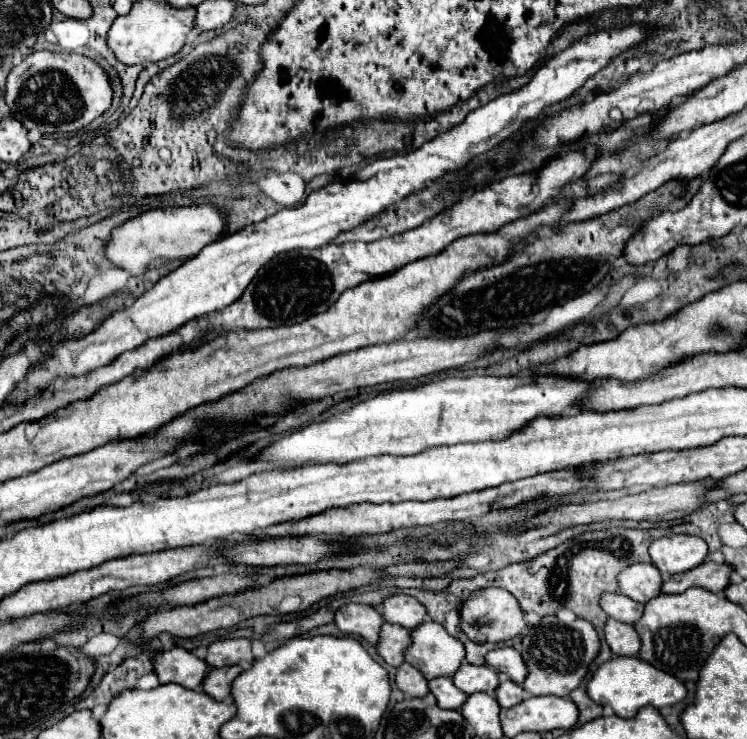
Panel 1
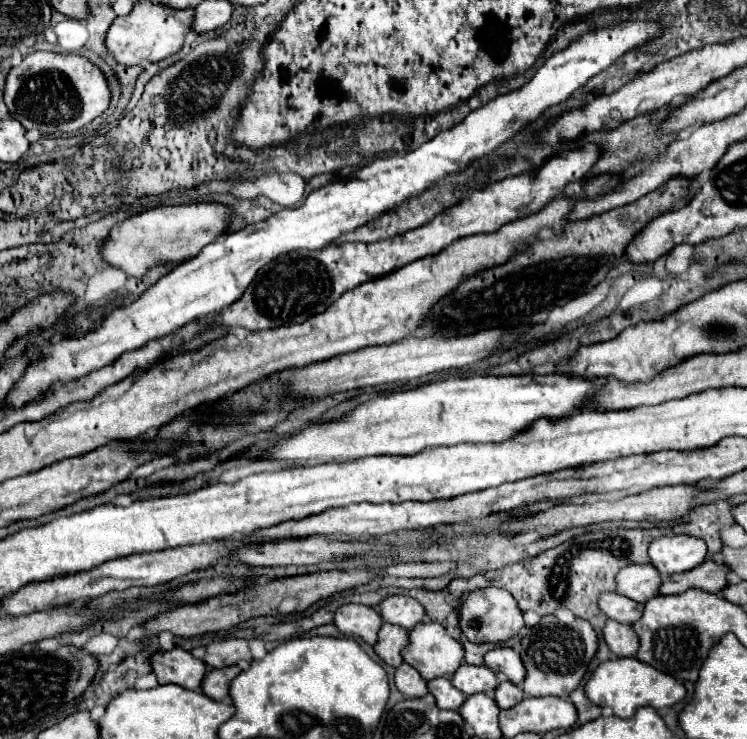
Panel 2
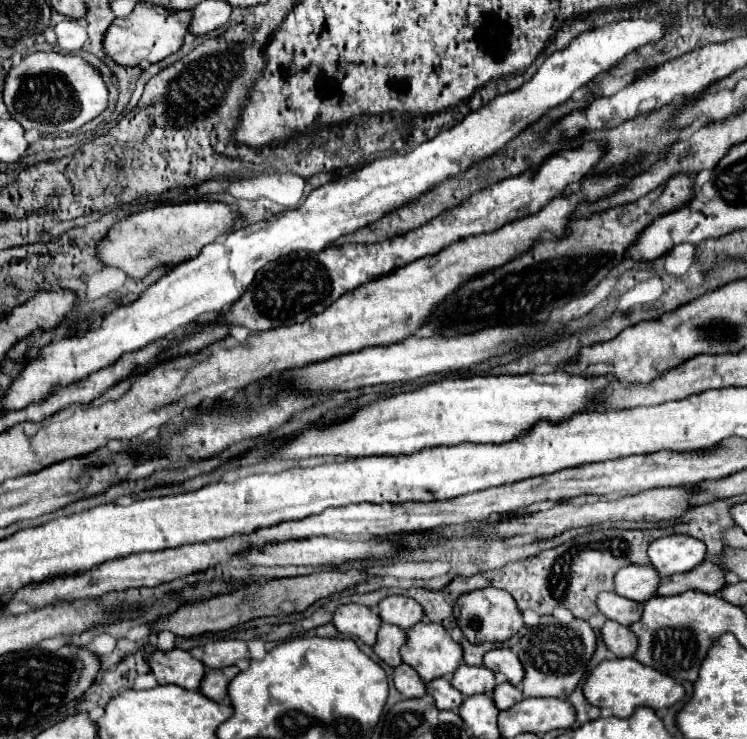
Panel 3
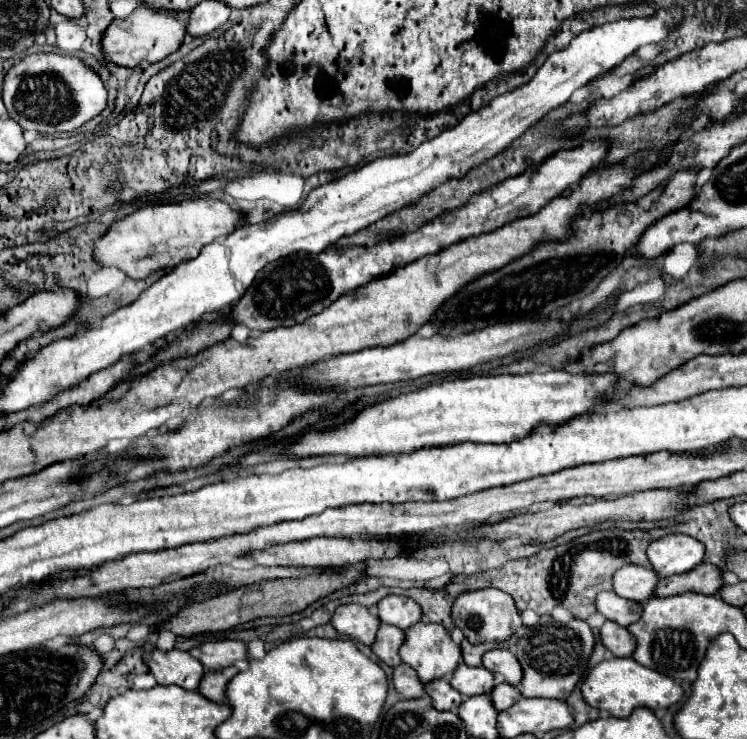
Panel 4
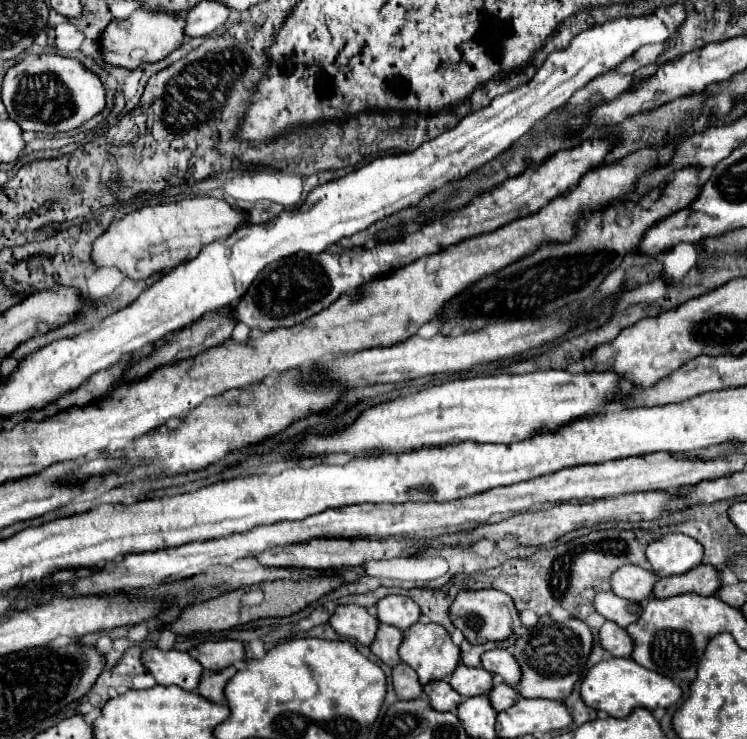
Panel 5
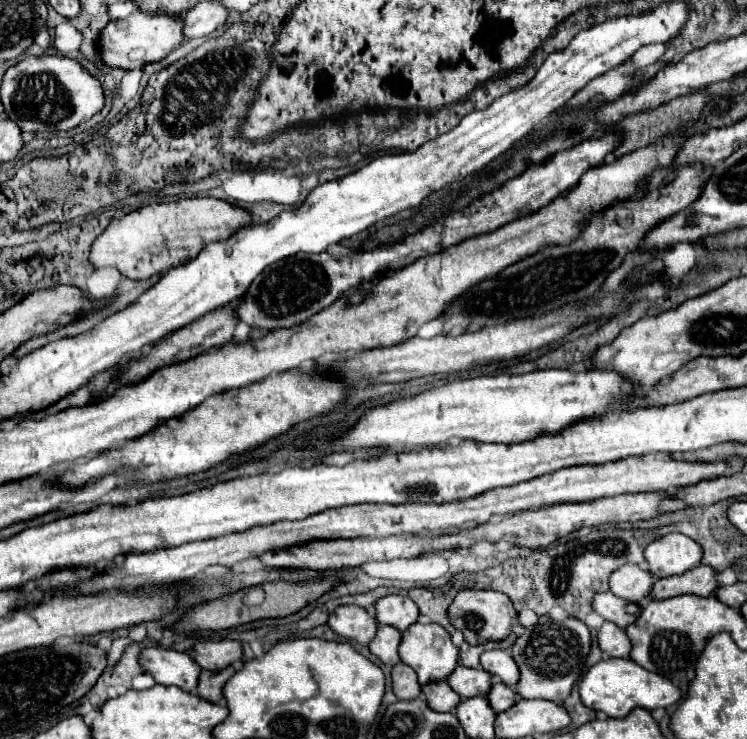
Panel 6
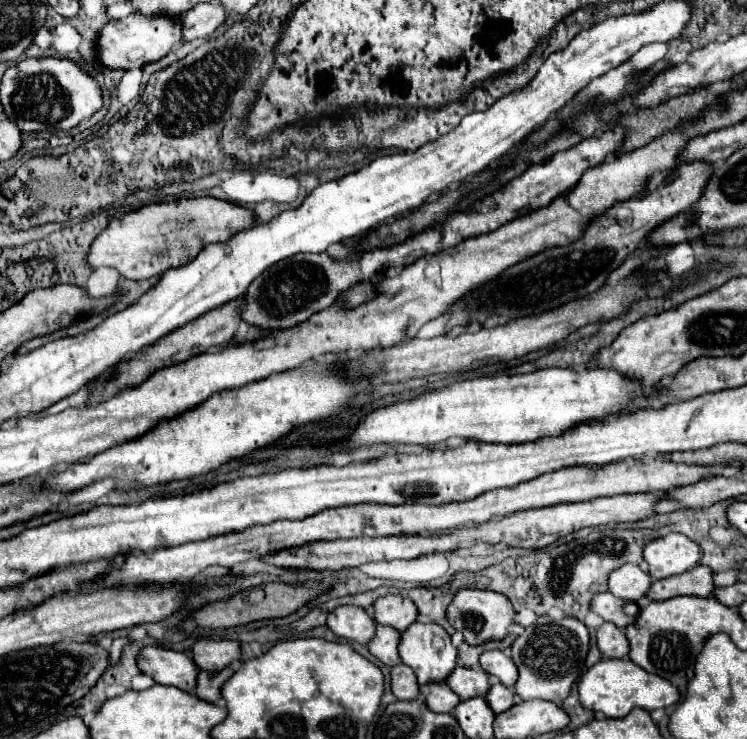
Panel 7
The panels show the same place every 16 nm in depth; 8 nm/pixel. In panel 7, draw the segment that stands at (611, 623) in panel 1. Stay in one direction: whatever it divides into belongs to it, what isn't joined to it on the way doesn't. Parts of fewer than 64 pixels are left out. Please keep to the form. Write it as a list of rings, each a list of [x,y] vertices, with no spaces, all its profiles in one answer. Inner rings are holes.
[[[604,622],[596,630],[596,644],[598,644],[598,650],[608,658],[626,658],[630,648],[624,632],[610,622]]]

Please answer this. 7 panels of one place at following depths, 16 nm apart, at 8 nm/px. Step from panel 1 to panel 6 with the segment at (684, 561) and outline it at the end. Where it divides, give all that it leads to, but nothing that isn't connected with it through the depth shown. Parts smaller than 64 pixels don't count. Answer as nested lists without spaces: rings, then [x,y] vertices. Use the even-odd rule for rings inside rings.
[[[666,534],[646,546],[644,558],[650,564],[650,574],[660,580],[698,566],[702,548],[684,534]]]

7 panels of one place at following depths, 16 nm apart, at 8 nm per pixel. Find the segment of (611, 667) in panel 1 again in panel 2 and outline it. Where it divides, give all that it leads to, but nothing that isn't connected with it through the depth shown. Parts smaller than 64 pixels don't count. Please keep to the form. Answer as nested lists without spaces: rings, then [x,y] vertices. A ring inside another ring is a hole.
[[[610,658],[590,674],[584,686],[584,694],[592,704],[600,708],[612,708],[614,716],[630,718],[636,712],[636,708],[642,706],[652,706],[654,710],[660,710],[666,706],[674,706],[676,702],[682,702],[686,696],[686,688],[672,676],[656,672],[646,664],[640,664],[636,658]]]

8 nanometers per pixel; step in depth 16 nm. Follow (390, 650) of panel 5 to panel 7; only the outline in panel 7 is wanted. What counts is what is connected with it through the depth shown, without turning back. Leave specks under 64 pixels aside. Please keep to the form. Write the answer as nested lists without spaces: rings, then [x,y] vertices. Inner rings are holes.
[[[376,626],[376,634],[368,642],[366,648],[382,664],[394,666],[394,664],[400,664],[398,642],[400,642],[400,632],[396,632],[394,628],[388,628],[388,626]]]

